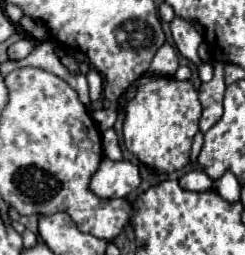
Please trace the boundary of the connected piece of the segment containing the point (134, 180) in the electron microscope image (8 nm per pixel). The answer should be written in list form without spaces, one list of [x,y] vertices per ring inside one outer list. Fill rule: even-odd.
[[[108,158],[100,162],[98,170],[92,174],[88,184],[90,192],[104,200],[124,198],[138,186],[140,186],[140,166],[128,160],[114,162]]]

